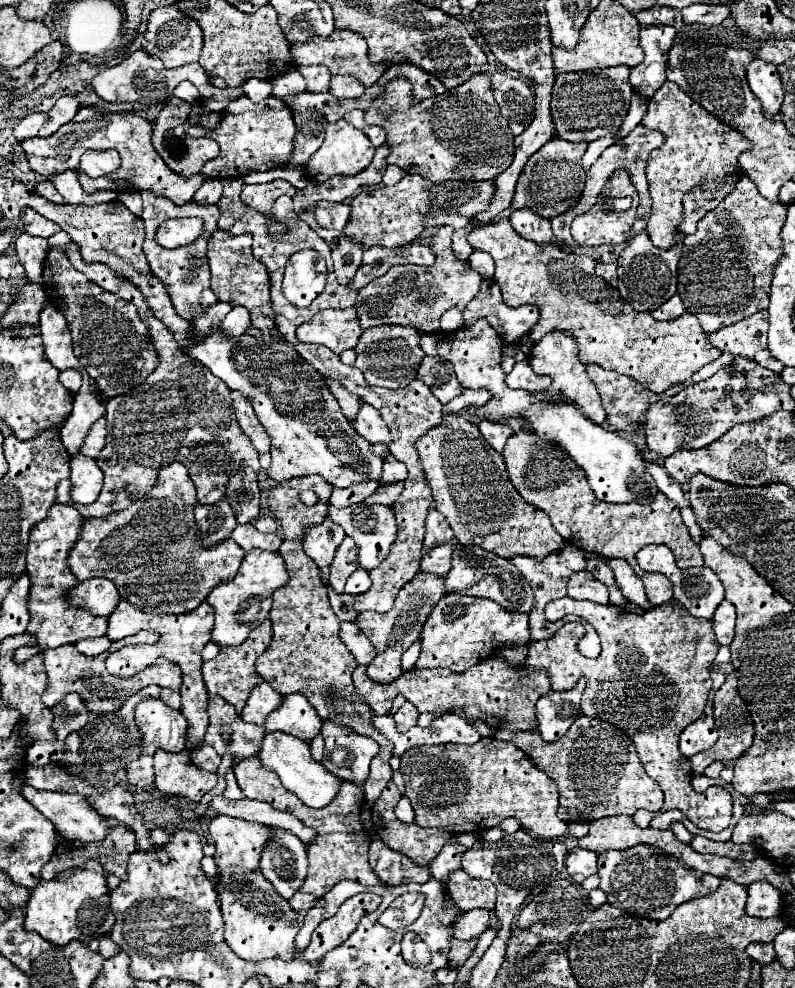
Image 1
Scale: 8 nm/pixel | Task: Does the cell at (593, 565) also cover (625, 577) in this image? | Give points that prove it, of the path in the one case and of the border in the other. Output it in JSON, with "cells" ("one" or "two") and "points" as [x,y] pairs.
{"cells":"two","points":[[587,558],[597,557],[604,561],[611,569],[611,572],[613,572],[617,586]]}

